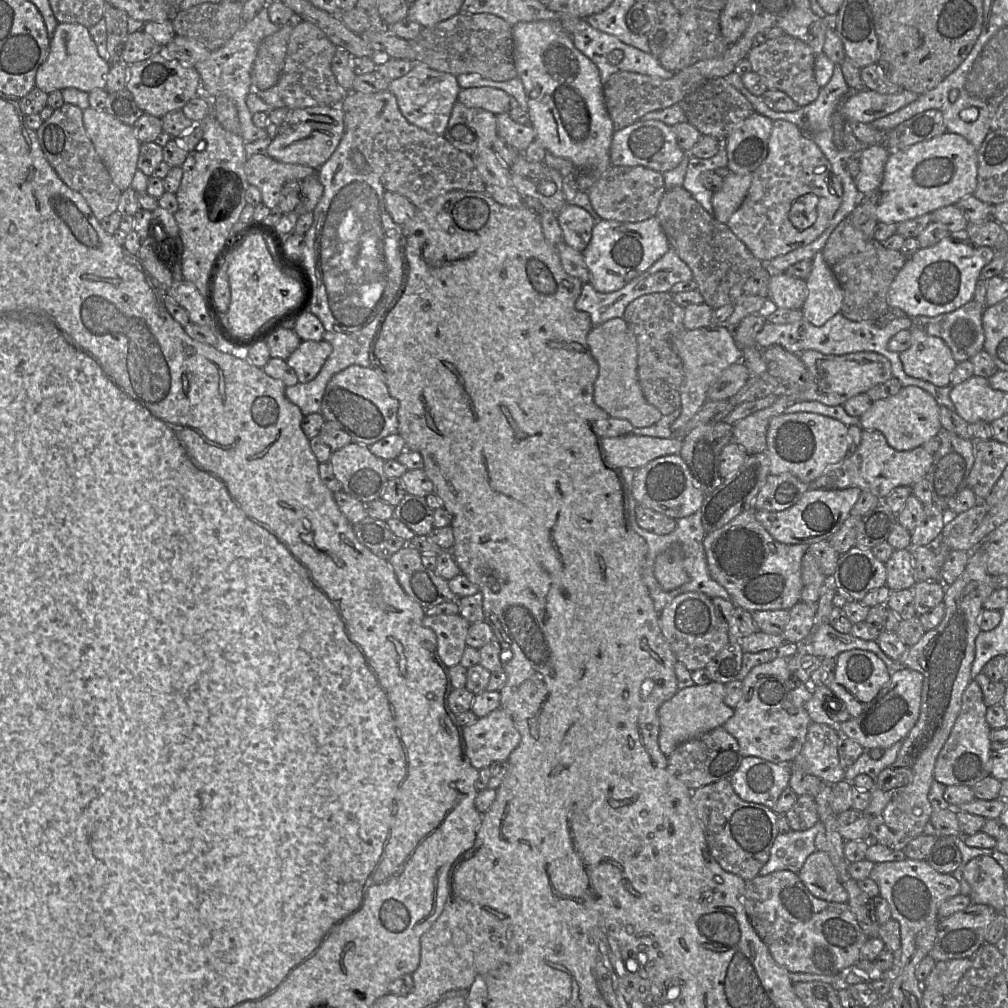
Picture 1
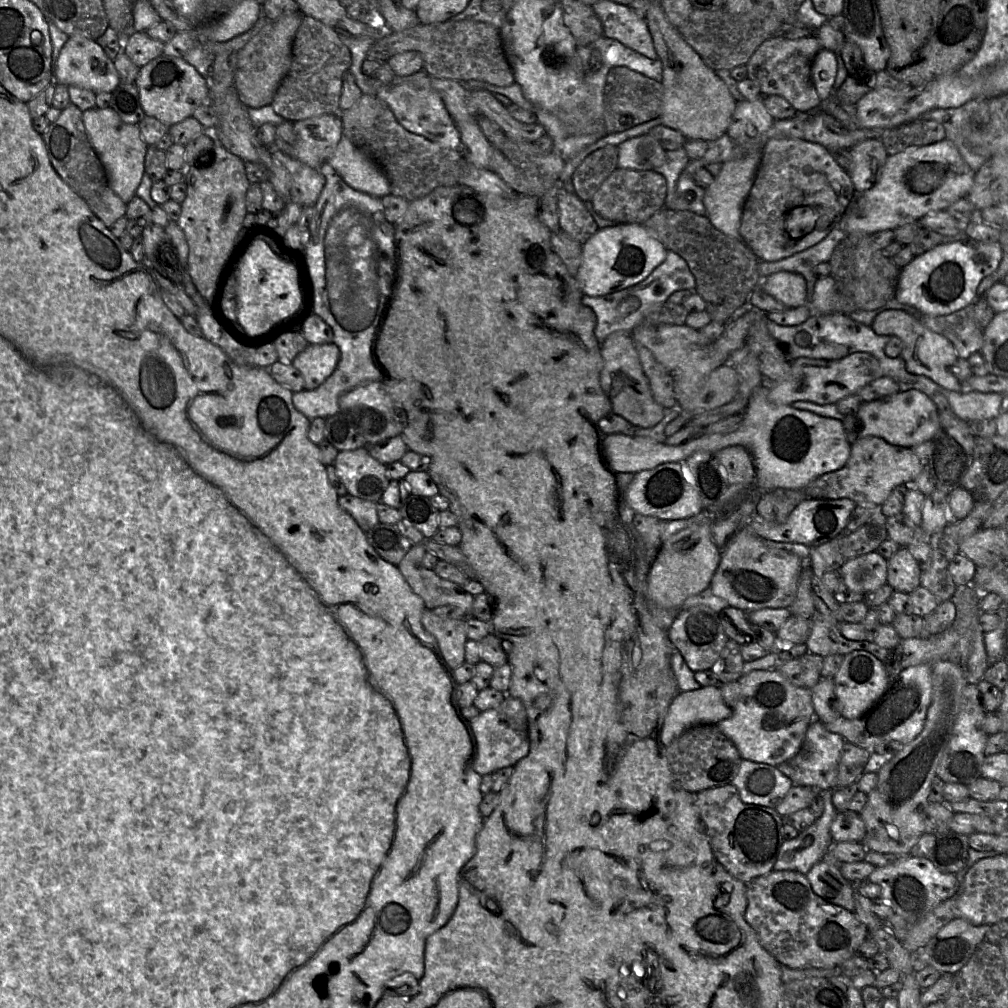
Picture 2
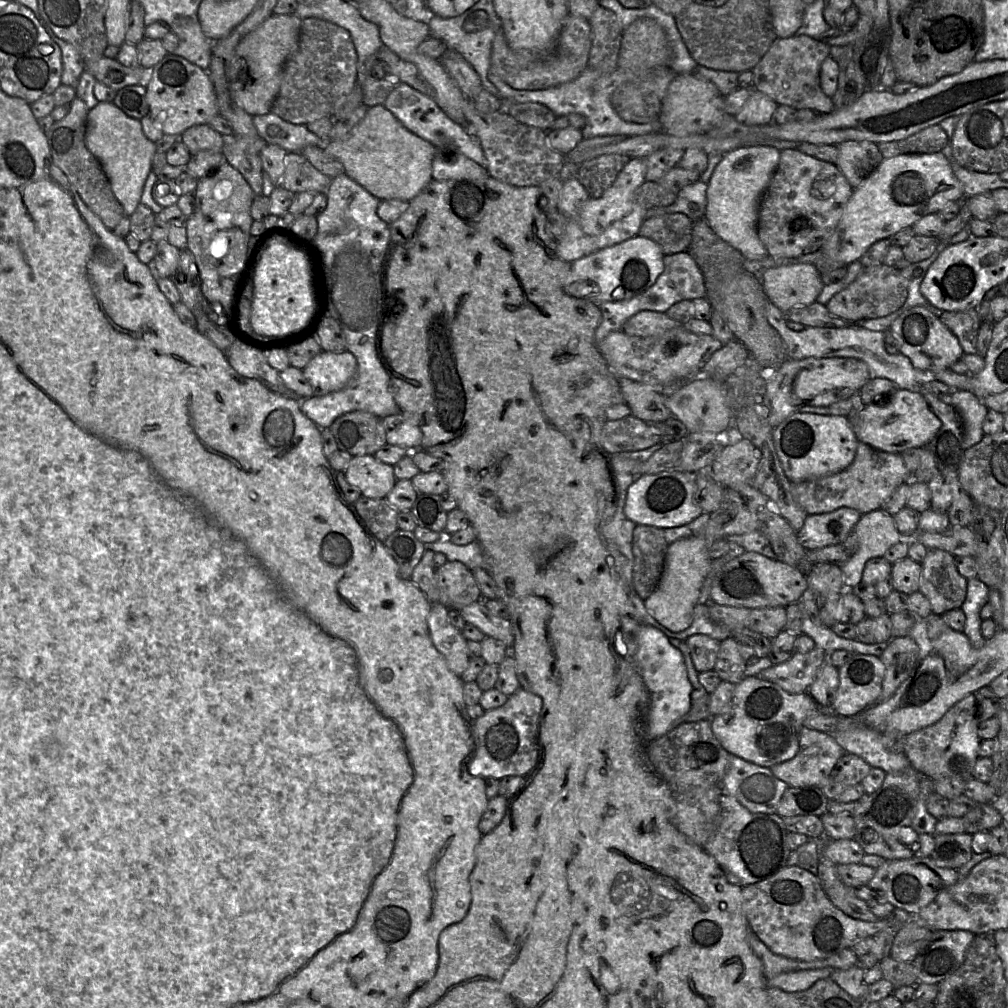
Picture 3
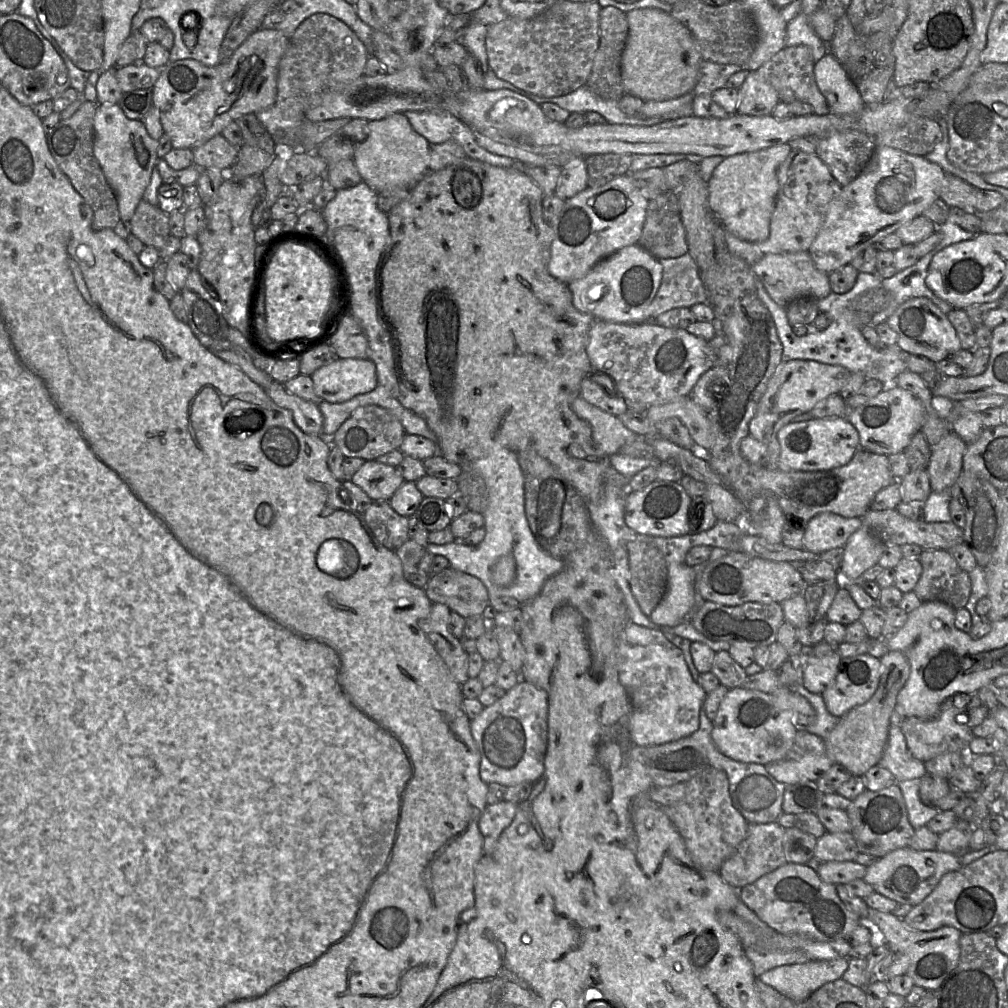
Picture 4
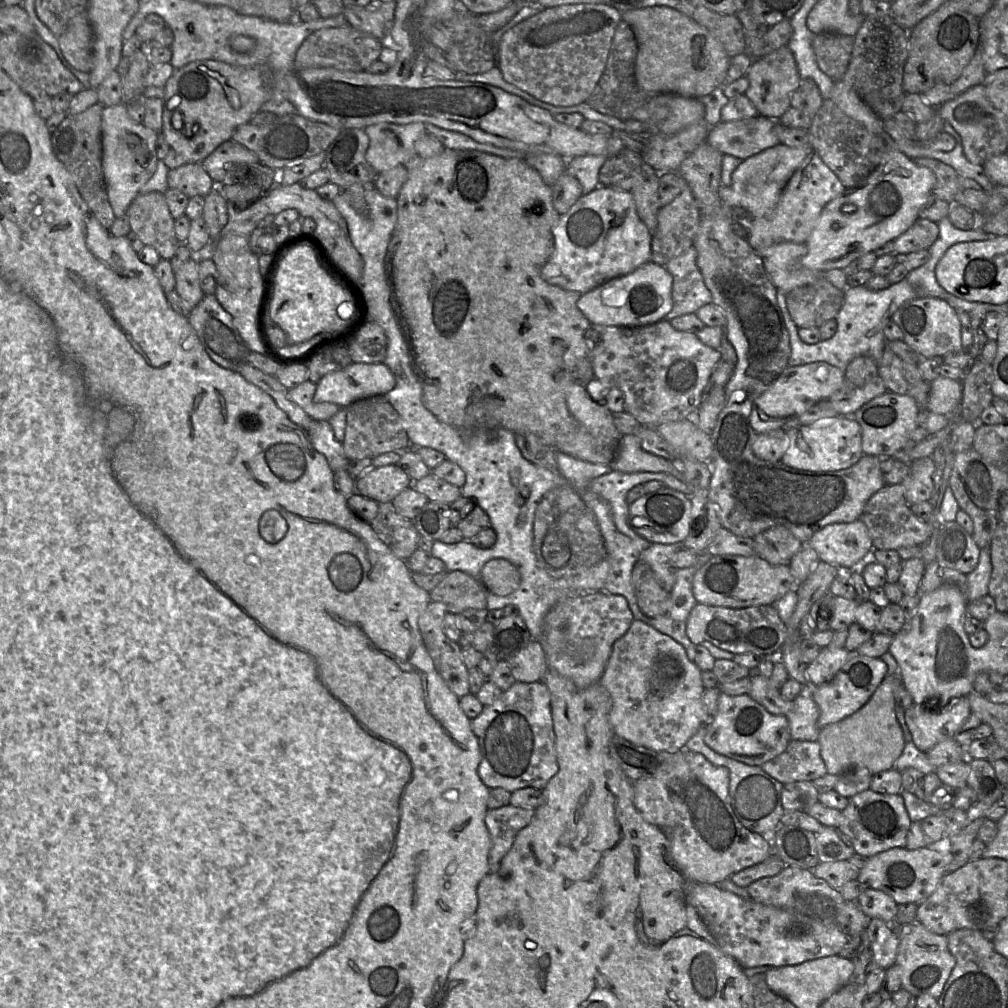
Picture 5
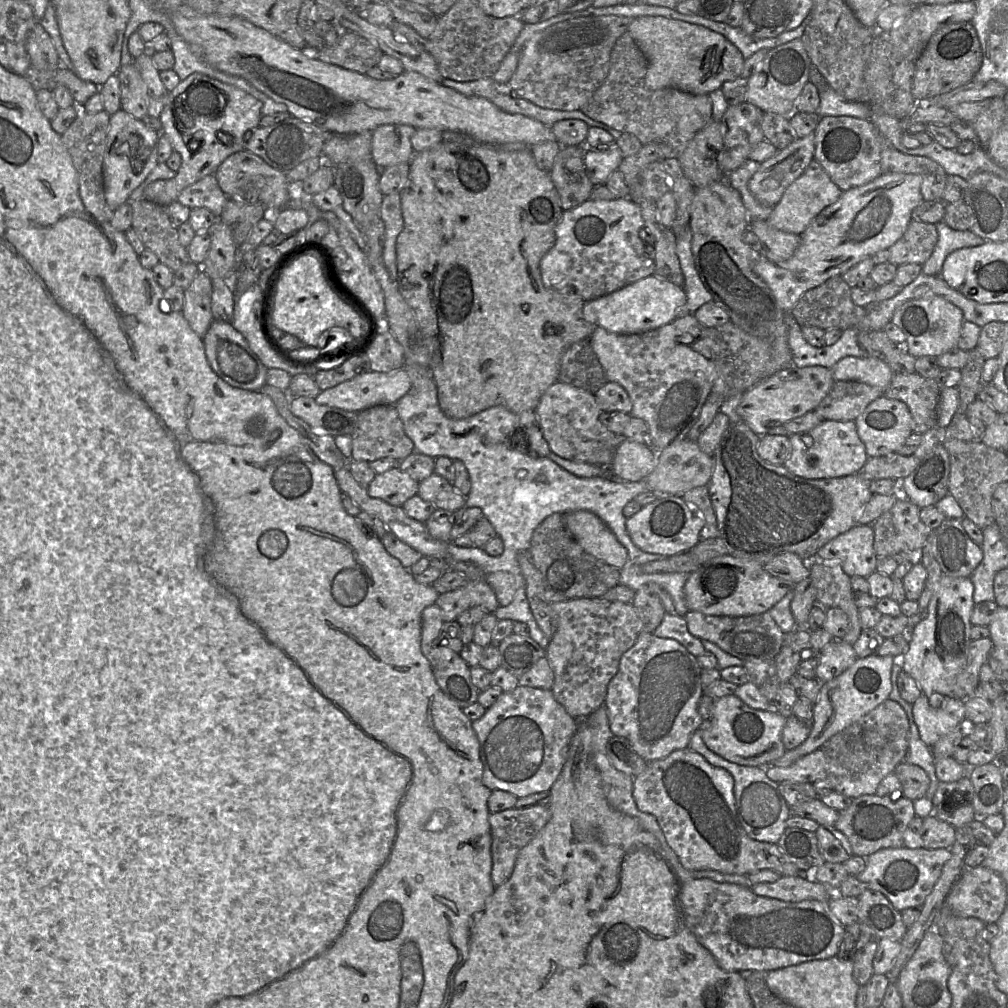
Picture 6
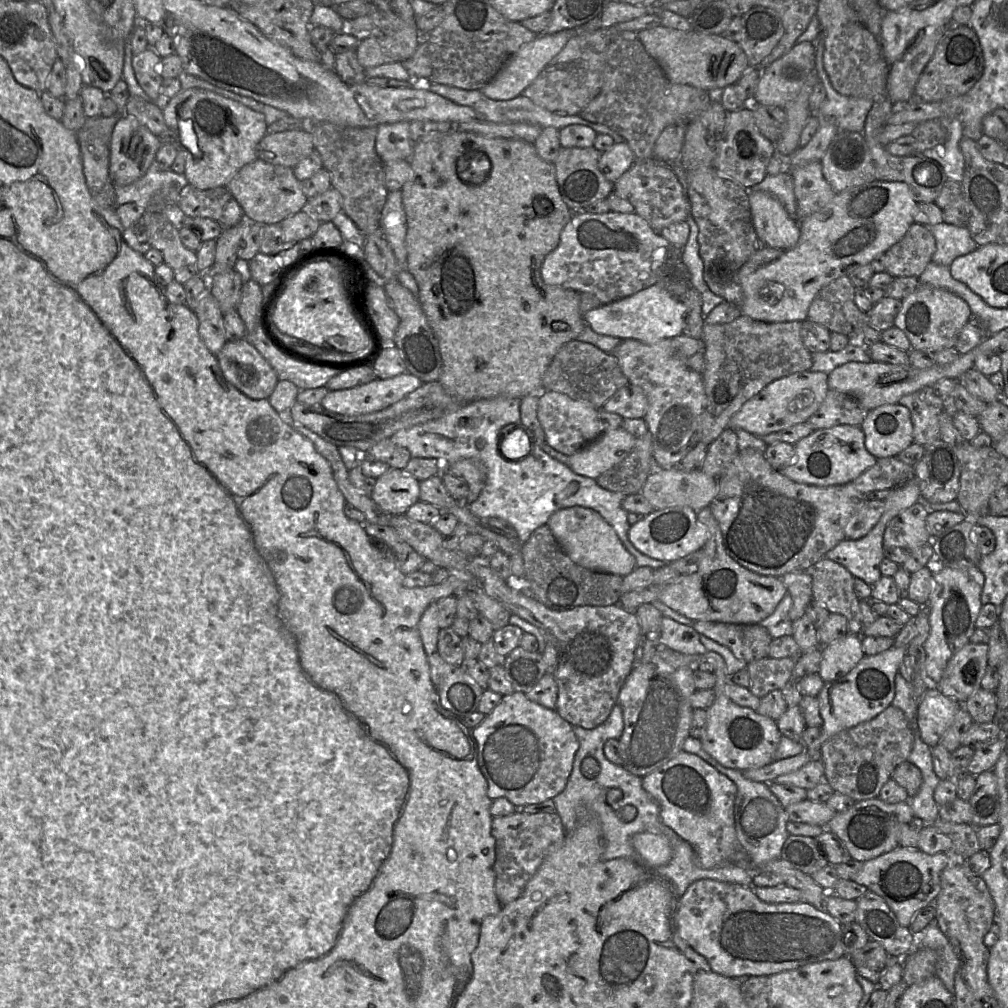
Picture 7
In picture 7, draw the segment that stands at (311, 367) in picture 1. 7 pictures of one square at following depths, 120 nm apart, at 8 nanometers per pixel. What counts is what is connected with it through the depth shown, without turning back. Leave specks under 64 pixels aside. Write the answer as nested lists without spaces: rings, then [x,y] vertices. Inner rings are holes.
[[[408,372],[388,379],[377,378],[353,388],[329,391],[320,406],[348,416],[371,414],[390,407],[423,383]]]

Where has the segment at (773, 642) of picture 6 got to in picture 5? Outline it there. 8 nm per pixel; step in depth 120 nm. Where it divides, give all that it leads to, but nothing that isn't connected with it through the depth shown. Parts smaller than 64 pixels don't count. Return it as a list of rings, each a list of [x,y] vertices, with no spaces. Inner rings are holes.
[[[697,603],[686,621],[686,631],[695,645],[707,641],[735,655],[752,653],[775,658],[788,638],[788,626],[774,605],[729,608]]]

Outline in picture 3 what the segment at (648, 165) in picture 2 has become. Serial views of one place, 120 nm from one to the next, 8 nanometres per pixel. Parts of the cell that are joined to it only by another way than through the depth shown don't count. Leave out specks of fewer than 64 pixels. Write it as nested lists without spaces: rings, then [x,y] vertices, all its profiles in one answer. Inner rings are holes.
[[[643,158],[628,160],[616,180],[600,198],[589,197],[577,214],[567,220],[563,234],[556,240],[558,256],[569,263],[598,249],[611,246],[639,234],[644,219],[651,218],[649,210],[640,205],[636,190],[645,182],[646,166]]]

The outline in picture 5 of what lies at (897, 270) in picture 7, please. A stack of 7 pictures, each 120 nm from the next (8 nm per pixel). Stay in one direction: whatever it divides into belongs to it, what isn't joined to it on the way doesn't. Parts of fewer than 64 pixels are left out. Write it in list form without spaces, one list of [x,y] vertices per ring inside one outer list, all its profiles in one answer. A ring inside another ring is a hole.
[[[917,219],[912,226],[894,241],[894,255],[902,257],[912,252],[929,250],[939,235],[938,224]]]

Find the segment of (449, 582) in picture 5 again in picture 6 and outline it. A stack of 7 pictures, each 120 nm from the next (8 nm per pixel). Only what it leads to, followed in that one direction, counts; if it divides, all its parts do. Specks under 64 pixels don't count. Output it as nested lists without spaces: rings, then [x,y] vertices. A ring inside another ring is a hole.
[[[485,579],[469,580],[463,587],[441,593],[436,603],[443,623],[456,620],[463,611],[471,607],[480,606],[493,613],[500,606],[494,590]]]

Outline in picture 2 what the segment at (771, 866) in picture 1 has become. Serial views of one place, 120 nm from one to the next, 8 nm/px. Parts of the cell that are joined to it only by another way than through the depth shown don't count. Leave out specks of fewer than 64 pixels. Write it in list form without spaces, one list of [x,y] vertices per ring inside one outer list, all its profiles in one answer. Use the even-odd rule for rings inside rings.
[[[821,791],[824,807],[816,821],[797,837],[783,842],[774,871],[791,870],[806,875],[833,846],[830,827],[837,811],[833,806],[832,792]]]

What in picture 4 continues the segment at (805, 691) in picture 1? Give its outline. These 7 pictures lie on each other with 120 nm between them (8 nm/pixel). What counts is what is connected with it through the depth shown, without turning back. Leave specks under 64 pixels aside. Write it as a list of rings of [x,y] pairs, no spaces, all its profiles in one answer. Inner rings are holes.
[[[743,687],[728,690],[712,724],[712,742],[720,753],[739,762],[762,765],[784,757],[798,731],[792,711],[777,707],[770,693]]]

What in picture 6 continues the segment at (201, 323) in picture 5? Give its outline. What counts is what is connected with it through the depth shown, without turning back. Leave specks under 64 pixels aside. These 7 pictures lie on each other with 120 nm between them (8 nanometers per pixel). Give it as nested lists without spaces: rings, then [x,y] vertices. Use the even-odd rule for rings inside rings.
[[[214,320],[202,340],[210,367],[227,384],[254,392],[259,392],[266,384],[268,369],[251,350],[242,334],[231,323]]]

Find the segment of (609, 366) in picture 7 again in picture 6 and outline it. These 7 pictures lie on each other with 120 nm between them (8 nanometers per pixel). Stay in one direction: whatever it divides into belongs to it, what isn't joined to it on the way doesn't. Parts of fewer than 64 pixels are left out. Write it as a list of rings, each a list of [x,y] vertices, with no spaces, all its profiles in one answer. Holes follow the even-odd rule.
[[[589,340],[572,344],[563,354],[558,381],[595,394],[608,380]]]

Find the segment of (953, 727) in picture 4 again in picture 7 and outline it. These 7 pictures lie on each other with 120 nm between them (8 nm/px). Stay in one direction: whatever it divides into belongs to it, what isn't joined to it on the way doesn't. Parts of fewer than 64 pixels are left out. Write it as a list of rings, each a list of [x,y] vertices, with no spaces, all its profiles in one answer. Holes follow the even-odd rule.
[[[930,686],[917,706],[917,725],[921,739],[931,749],[940,743],[952,724],[960,704]]]

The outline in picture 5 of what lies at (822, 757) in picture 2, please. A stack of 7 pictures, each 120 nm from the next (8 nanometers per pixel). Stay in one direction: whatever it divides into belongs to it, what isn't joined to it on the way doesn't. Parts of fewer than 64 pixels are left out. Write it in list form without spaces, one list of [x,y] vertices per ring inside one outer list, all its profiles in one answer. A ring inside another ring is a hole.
[[[791,740],[786,749],[761,765],[780,783],[814,781],[828,774],[818,741]]]

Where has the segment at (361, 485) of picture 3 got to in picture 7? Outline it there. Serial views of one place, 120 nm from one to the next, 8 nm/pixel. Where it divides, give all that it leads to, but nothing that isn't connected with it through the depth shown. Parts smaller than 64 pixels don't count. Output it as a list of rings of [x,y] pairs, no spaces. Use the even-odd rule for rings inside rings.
[[[390,469],[376,479],[370,498],[388,514],[405,514],[419,501],[420,481],[402,469]]]

